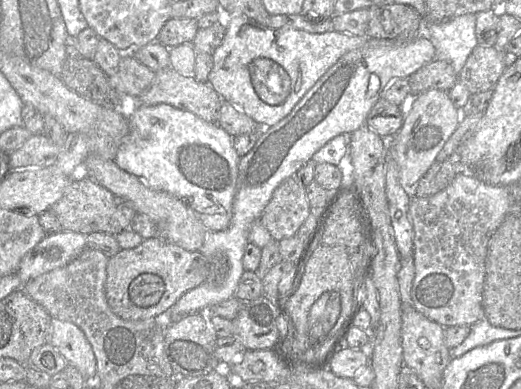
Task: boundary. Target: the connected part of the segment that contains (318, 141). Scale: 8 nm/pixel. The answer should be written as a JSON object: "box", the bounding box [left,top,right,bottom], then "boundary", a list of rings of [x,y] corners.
{"box":[166,35,435,322],"boundary":[[[417,35],[414,38],[371,38],[365,45],[347,52],[331,66],[285,118],[273,126],[260,127],[256,144],[239,160],[237,189],[229,226],[222,231],[209,231],[199,249],[208,263],[215,253],[222,252],[229,265],[227,277],[221,285],[214,285],[206,278],[201,285],[187,291],[166,315],[166,322],[194,313],[207,313],[212,306],[234,297],[244,272],[242,259],[249,242],[250,228],[260,219],[279,184],[293,176],[332,138],[351,134],[365,125],[370,110],[394,80],[409,78],[434,59],[435,47],[427,35]]]}

